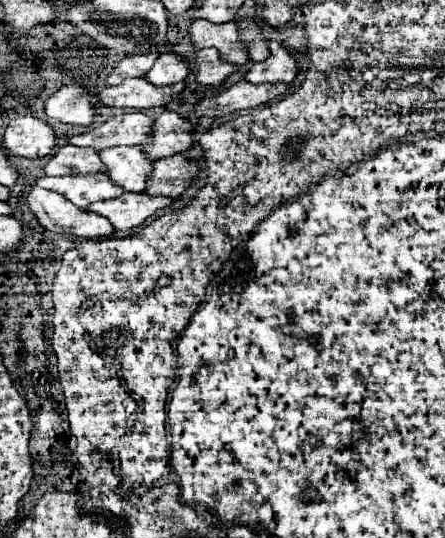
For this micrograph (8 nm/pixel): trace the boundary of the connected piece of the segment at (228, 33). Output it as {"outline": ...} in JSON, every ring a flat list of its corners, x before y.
{"outline":[[195,19,189,25,189,35,197,49,215,47,219,55,233,65,247,63,247,47,237,37,237,23,209,23,207,19]]}

